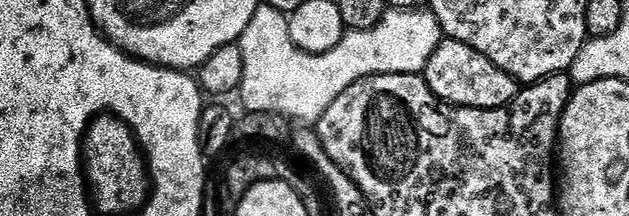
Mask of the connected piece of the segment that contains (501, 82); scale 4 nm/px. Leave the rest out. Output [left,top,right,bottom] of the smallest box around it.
[423,38,518,108]

